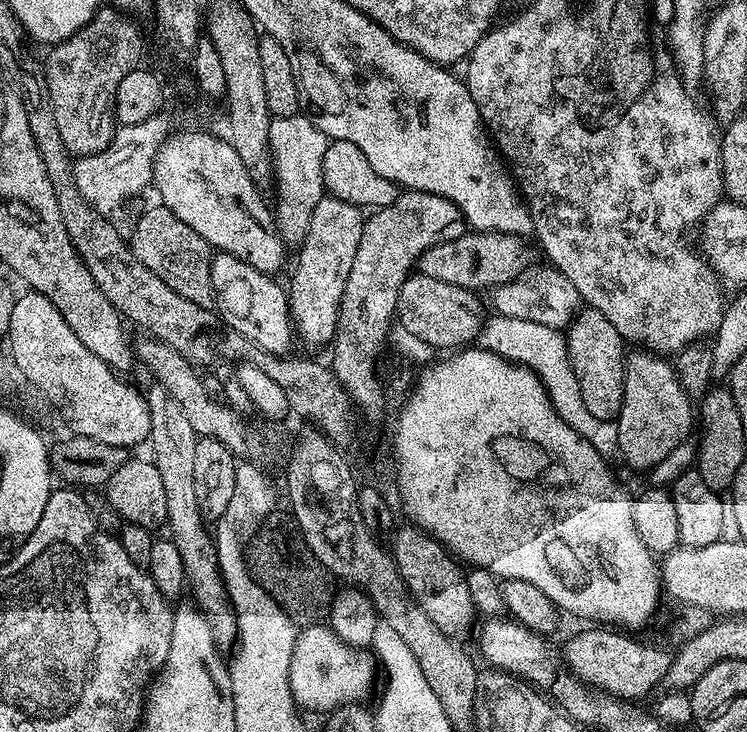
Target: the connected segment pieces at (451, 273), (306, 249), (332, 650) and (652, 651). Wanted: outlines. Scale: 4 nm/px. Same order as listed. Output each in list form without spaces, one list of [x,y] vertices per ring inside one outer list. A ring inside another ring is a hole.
[[[468,230],[463,236],[427,248],[419,258],[418,272],[426,278],[438,278],[438,282],[450,282],[450,286],[491,290],[518,278],[533,263],[532,252],[524,243],[519,236]]]
[[[327,194],[314,206],[314,214],[310,214],[310,230],[306,230],[306,238],[298,246],[296,273],[292,276],[292,285],[289,283],[286,288],[295,335],[308,344],[331,341],[338,331],[346,278],[350,278],[358,242],[362,242],[365,219],[365,213],[358,206]]]
[[[327,623],[309,624],[299,629],[293,657],[290,658],[289,684],[293,698],[301,709],[331,713],[346,704],[367,701],[376,672],[378,676],[375,655],[368,648],[351,648],[338,638]]]
[[[600,626],[585,628],[588,628],[585,632],[580,632],[565,642],[564,652],[562,648],[562,660],[567,671],[582,683],[629,702],[639,701],[639,696],[663,685],[674,657],[671,651],[663,652],[652,644],[643,644],[632,637],[635,635],[620,630],[605,630]]]

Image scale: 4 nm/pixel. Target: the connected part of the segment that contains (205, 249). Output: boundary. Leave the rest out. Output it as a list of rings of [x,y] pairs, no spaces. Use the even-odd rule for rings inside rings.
[[[155,206],[148,208],[136,220],[136,229],[130,236],[130,247],[132,253],[174,294],[182,294],[182,298],[194,302],[194,306],[215,309],[216,295],[210,282],[210,266],[212,265],[213,253],[210,246],[178,214],[174,214],[169,208]]]

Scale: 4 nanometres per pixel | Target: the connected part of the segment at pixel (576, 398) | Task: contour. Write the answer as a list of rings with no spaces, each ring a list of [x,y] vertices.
[[[493,315],[489,317],[480,331],[478,342],[503,360],[511,360],[521,368],[528,368],[539,378],[542,386],[548,391],[552,409],[576,431],[603,460],[612,462],[620,456],[618,446],[618,430],[615,423],[602,418],[594,418],[590,410],[586,410],[586,402],[582,402],[582,390],[578,390],[578,378],[572,369],[568,357],[568,341],[565,333],[558,328],[541,326],[538,322],[525,322],[523,318],[506,318]]]

